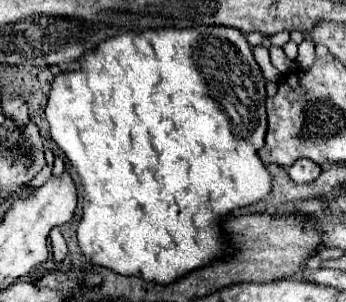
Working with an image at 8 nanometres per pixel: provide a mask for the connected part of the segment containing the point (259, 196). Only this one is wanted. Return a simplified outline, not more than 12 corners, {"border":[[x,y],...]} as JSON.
{"border":[[234,28],[124,32],[52,80],[78,246],[154,284],[264,200]]}

